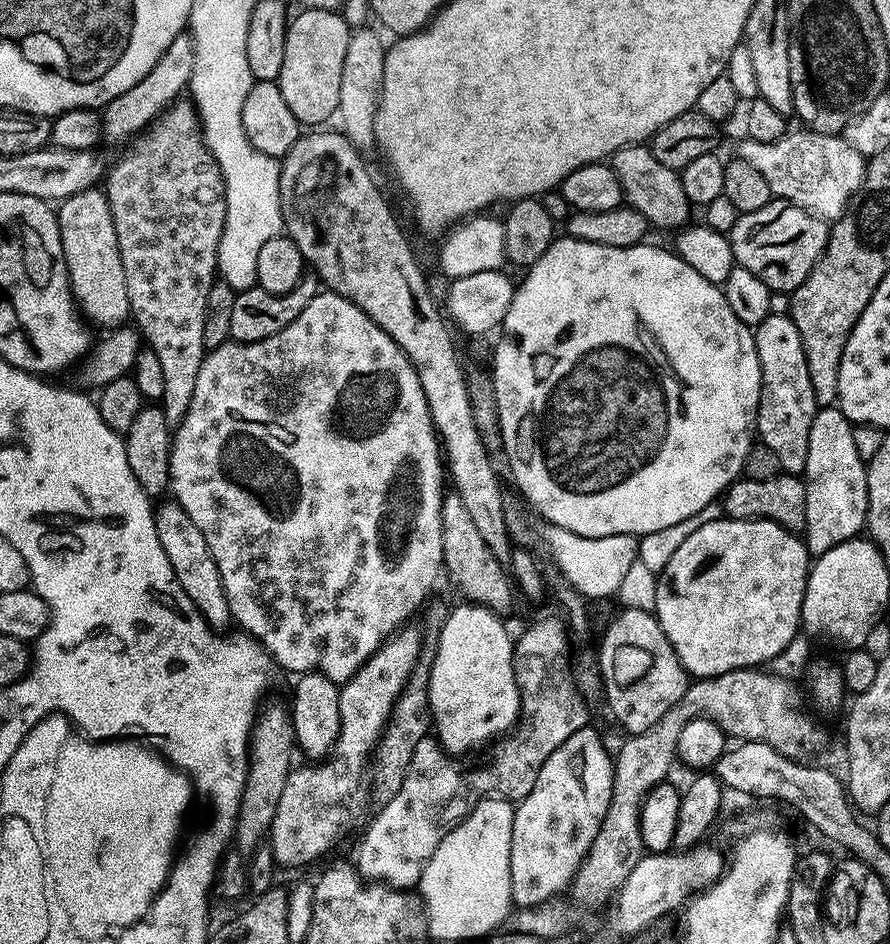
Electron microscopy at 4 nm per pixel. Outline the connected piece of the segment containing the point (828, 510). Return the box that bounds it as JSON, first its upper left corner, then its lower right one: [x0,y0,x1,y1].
[802,406,868,557]

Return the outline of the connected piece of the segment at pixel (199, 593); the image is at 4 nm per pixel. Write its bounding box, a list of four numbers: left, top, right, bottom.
[154,498,233,630]

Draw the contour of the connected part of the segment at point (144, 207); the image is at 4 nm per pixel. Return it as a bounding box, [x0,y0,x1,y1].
[106,98,226,426]

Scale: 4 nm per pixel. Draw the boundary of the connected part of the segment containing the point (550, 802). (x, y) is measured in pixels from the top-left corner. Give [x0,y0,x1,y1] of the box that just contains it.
[510,726,613,909]

